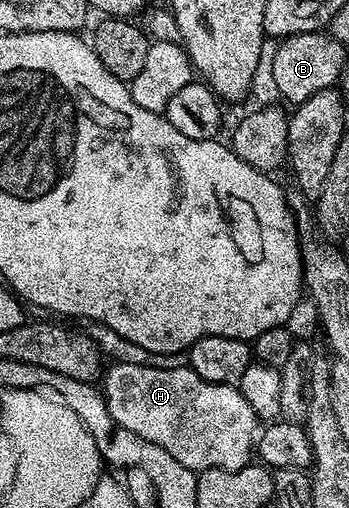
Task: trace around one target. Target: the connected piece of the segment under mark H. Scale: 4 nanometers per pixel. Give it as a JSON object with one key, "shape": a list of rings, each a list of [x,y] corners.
{"shape":[[[120,362],[107,367],[103,382],[102,395],[117,427],[166,450],[187,469],[197,474],[206,469],[233,472],[251,463],[260,421],[239,387],[208,383],[187,365],[160,369]]]}

